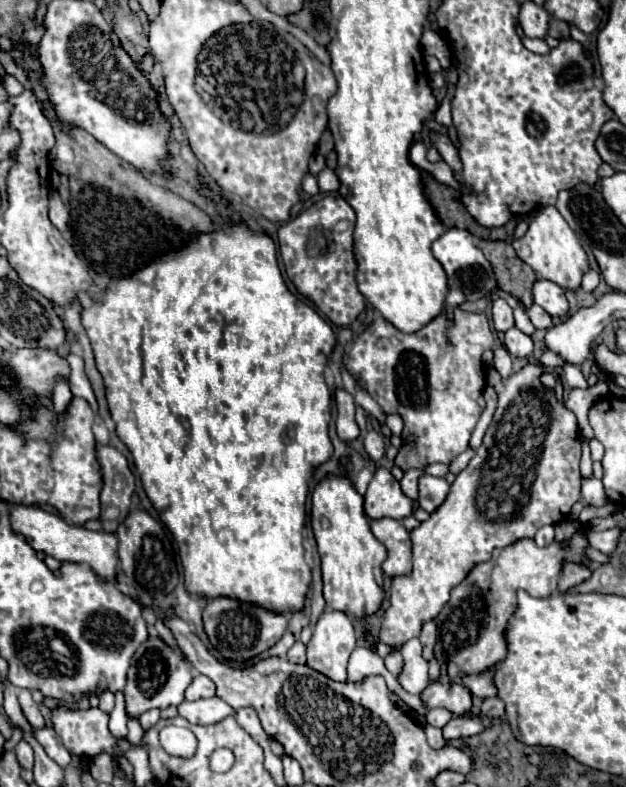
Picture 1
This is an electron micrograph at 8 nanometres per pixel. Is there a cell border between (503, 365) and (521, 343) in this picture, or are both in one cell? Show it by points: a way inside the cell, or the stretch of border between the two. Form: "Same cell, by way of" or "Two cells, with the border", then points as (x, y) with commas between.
Two cells, with the border (502, 343), (508, 350), (509, 354), (511, 354), (511, 357), (513, 357), (515, 360)

